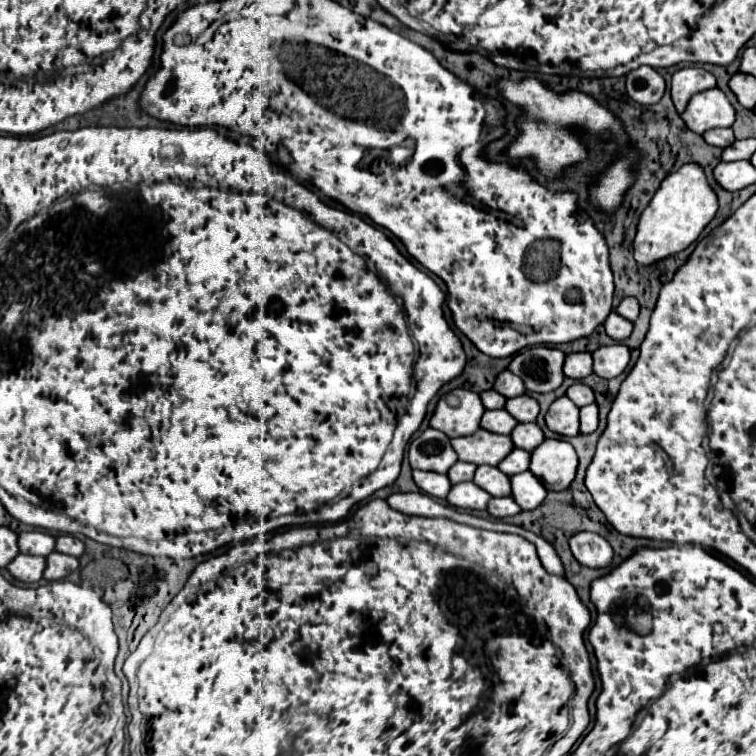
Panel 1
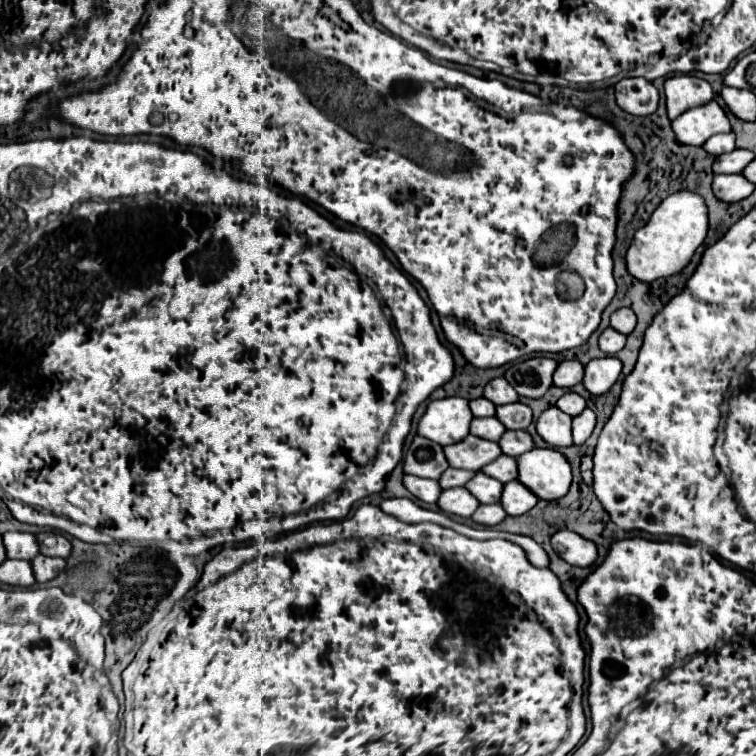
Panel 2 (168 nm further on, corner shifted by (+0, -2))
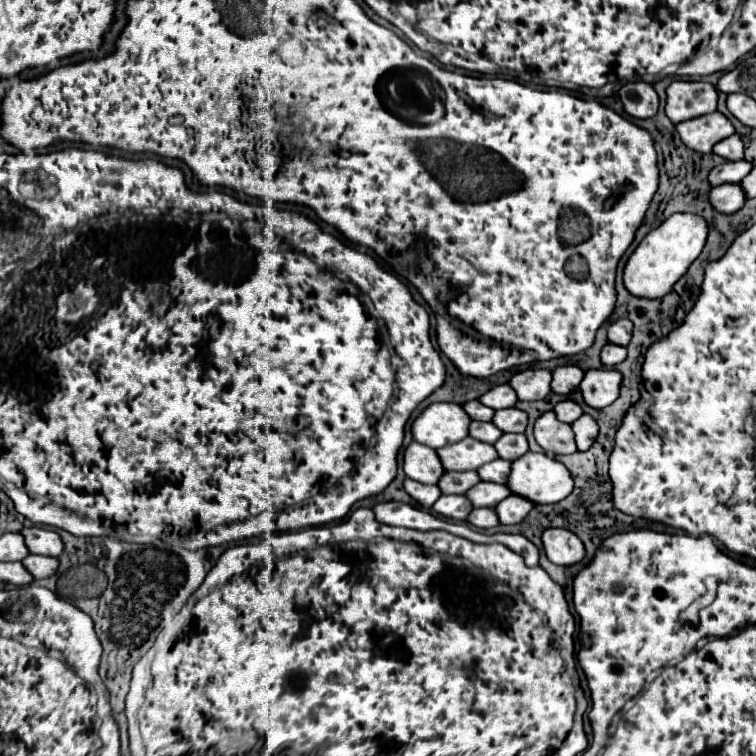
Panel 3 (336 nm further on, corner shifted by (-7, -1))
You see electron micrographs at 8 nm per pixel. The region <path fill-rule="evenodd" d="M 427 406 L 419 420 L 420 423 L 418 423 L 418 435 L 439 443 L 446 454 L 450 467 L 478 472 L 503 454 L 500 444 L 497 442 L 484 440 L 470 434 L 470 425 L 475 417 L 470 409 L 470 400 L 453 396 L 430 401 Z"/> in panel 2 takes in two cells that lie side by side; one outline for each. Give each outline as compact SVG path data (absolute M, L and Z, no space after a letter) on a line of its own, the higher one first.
M446 397L430 401L418 423L418 435L439 443L443 448L464 440L470 434L475 417L470 400L463 397Z
M469 434L464 440L443 447L452 468L478 472L502 455L500 444Z

